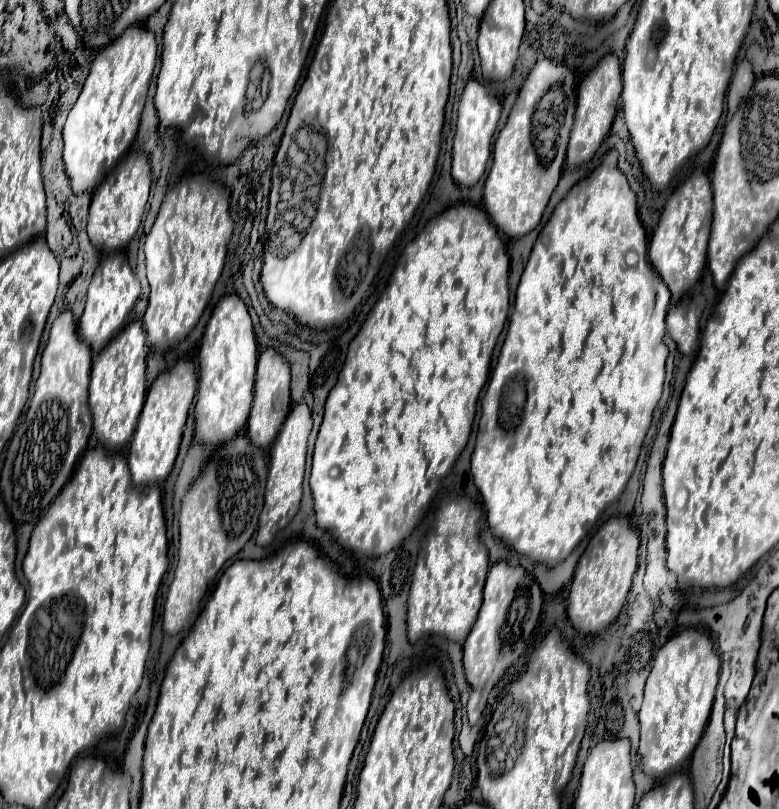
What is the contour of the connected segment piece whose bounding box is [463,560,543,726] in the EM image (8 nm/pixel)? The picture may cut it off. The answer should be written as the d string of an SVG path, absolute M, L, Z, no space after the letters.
M505 560L491 566L483 590L483 606L479 618L463 644L463 668L471 686L471 696L467 704L471 726L481 718L481 712L487 706L487 698L501 676L513 662L517 662L525 654L539 622L541 606L543 592L521 566L509 566Z

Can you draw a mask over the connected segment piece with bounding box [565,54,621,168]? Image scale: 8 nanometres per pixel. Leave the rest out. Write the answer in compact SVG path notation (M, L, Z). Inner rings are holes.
M607 54L579 84L575 124L573 124L569 146L567 146L567 160L565 160L567 166L579 168L581 164L587 164L595 156L595 152L603 144L603 140L613 124L619 96L621 96L621 64L619 64L617 56ZM581 90L583 90L583 94L581 94Z

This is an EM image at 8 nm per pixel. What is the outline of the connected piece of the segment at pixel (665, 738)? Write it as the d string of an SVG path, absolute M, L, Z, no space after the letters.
M695 628L679 632L655 654L653 670L645 686L645 700L639 710L639 756L645 774L665 774L693 754L711 714L719 664L721 660L713 650L713 642Z

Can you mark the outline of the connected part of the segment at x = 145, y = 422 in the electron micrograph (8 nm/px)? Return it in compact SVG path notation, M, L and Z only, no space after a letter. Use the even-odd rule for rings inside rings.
M179 360L173 368L159 374L153 386L149 388L147 400L145 400L137 430L133 434L131 448L129 448L129 470L131 470L133 486L161 484L169 476L179 452L183 426L187 420L195 390L197 390L197 374L195 374L195 366L189 360Z

